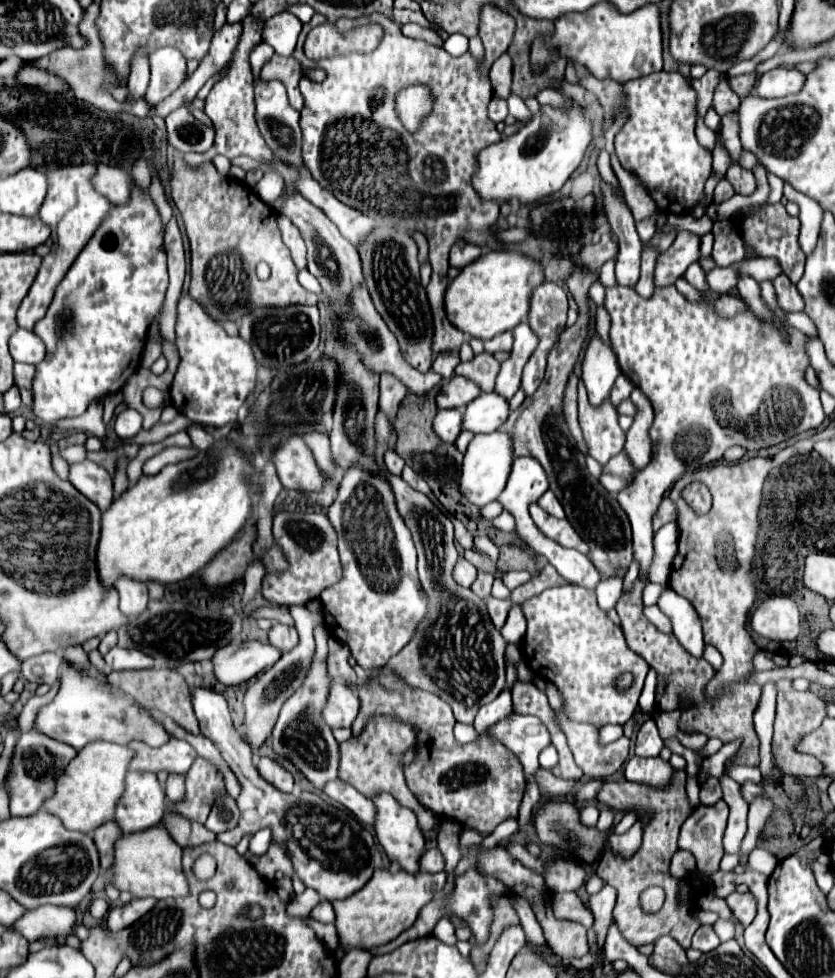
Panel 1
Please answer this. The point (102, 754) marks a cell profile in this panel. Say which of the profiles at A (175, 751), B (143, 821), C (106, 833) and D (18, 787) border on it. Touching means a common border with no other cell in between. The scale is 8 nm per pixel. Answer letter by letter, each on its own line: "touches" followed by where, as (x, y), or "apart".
A: touches (132, 756)
B: touches (122, 795)
C: touches (102, 823)
D: touches (58, 778)

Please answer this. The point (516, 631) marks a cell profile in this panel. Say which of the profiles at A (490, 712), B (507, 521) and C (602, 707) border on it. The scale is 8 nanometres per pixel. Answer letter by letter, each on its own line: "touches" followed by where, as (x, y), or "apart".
A: apart
B: apart
C: touches (526, 622)

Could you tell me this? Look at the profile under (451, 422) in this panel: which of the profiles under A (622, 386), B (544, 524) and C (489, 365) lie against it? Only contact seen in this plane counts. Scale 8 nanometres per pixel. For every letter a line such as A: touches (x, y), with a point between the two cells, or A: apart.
A: apart
B: apart
C: apart

